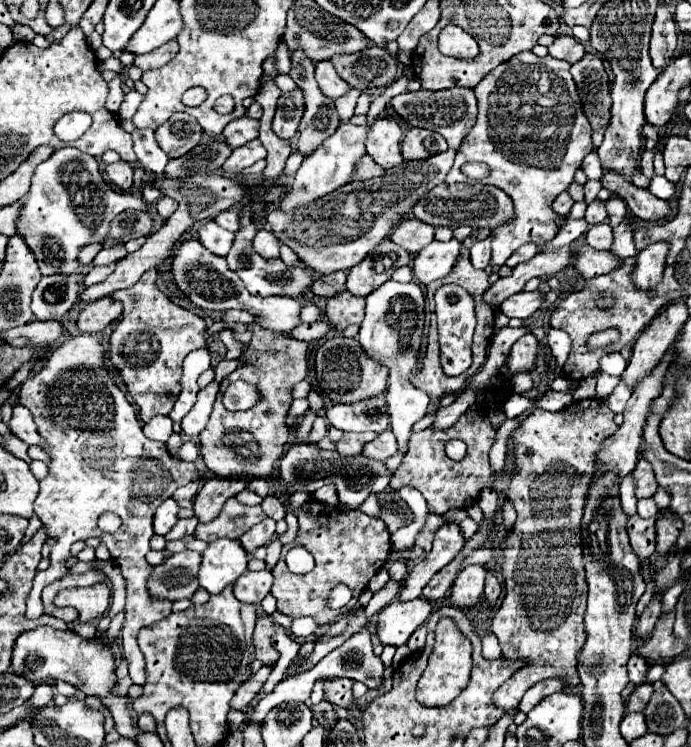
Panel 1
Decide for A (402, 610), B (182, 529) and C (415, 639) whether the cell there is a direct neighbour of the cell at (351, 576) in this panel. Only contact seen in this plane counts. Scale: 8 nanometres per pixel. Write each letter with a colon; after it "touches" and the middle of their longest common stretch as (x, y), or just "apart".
A: apart
B: apart
C: apart

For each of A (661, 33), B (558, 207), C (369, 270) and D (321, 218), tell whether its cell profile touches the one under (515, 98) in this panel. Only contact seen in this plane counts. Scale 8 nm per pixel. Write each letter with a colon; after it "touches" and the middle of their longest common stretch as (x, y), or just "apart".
A: apart
B: touches (553, 201)
C: apart
D: touches (451, 166)

